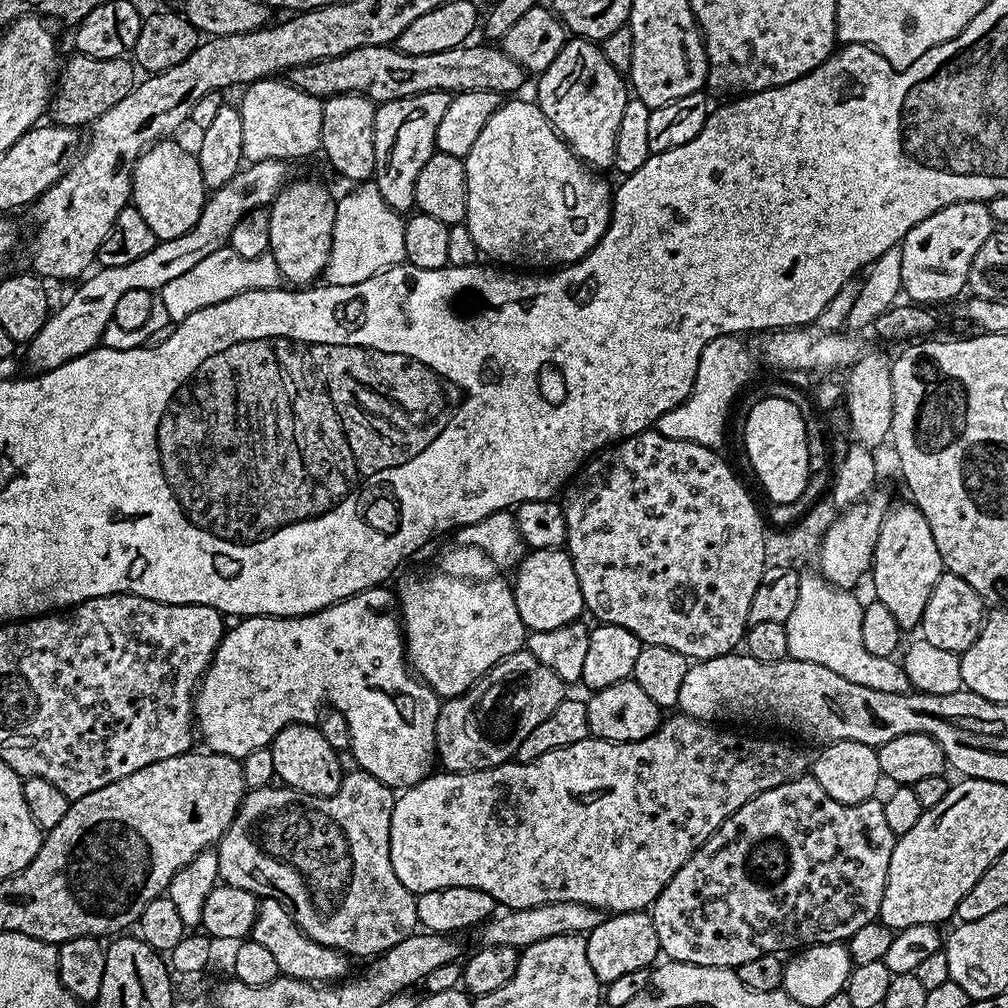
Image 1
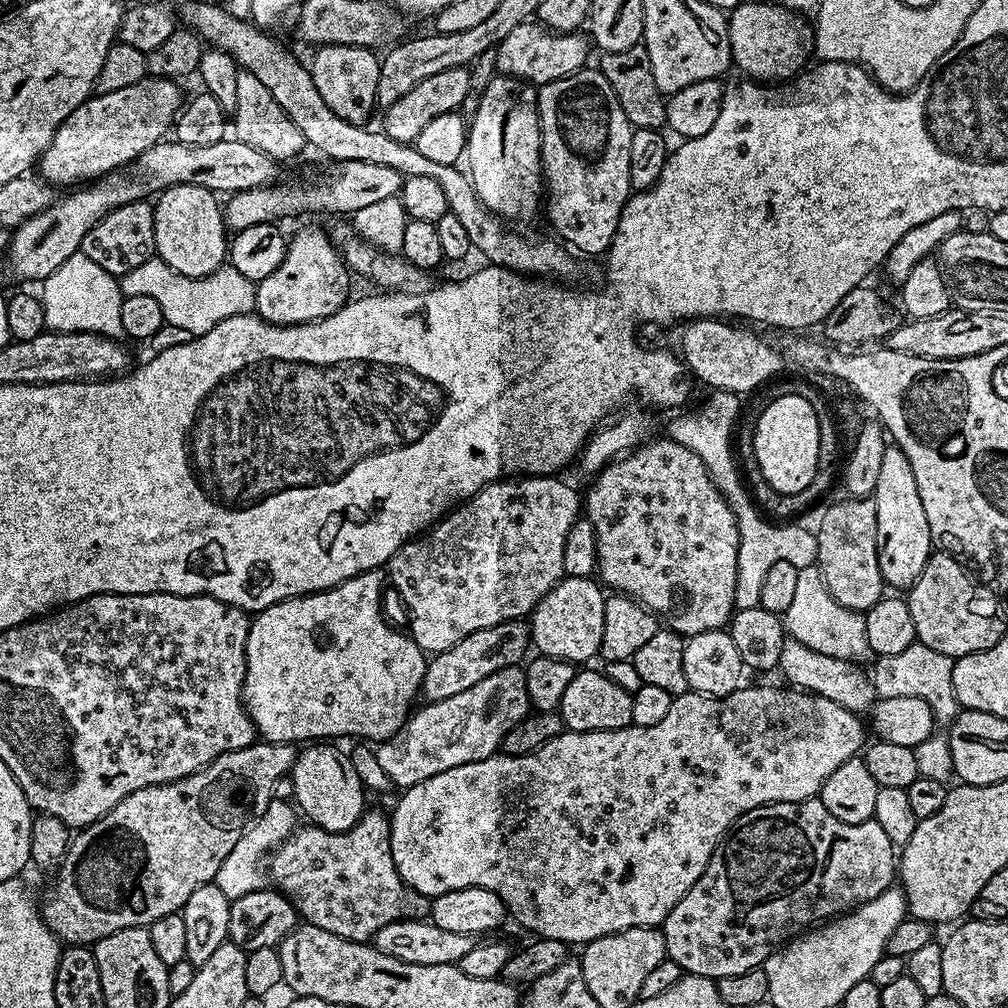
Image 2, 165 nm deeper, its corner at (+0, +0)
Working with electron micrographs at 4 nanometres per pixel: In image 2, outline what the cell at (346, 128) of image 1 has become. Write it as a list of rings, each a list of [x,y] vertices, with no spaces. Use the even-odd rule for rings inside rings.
[[[326,44],[315,49],[310,59],[310,71],[318,94],[326,106],[351,124],[364,124],[367,116],[376,108],[376,91],[381,57],[373,49],[359,48],[349,44]]]

